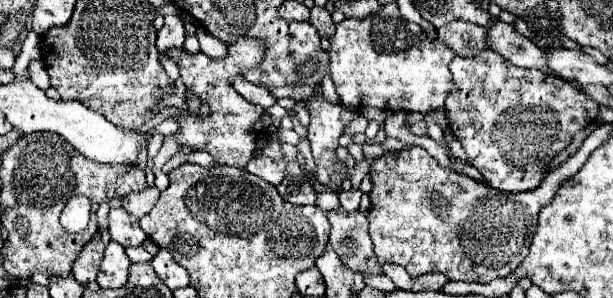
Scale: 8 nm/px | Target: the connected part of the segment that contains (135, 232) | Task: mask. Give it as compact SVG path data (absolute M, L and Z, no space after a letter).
M123 207L109 211L109 233L111 233L111 239L123 247L141 245L147 239L147 235L139 227L137 217L129 215Z

